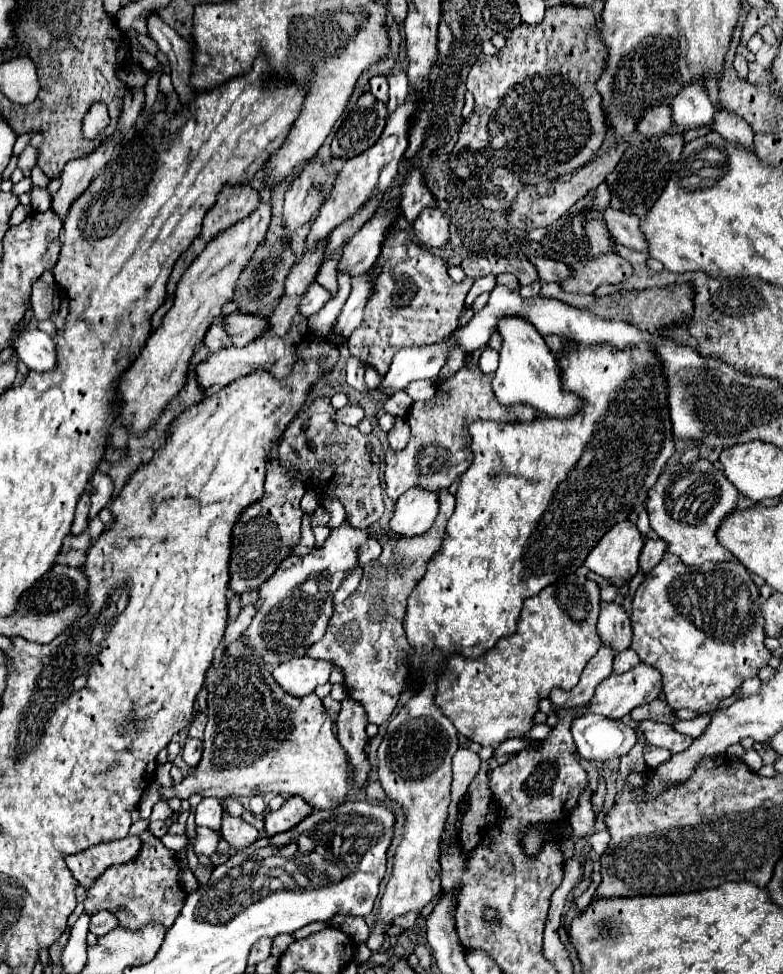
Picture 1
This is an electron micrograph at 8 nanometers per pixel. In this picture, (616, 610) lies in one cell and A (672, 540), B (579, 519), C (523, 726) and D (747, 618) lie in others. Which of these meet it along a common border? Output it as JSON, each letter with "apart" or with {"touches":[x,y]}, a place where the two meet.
{"A":"apart","B":"apart","C":{"touches":[596,624]},"D":{"touches":[631,631]}}

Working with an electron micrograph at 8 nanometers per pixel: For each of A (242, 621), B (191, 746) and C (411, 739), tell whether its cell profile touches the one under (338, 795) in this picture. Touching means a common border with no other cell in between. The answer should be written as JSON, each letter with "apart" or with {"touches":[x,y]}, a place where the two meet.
{"A":{"touches":[228,645]},"B":{"touches":[201,753]},"C":"apart"}

